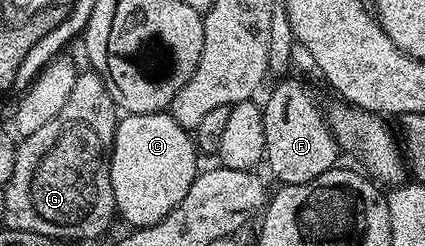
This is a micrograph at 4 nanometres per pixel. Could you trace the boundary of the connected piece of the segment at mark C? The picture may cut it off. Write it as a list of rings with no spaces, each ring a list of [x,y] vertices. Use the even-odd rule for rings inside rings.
[[[172,113],[160,114],[125,114],[115,128],[113,151],[109,157],[111,172],[111,188],[113,189],[113,205],[119,218],[129,225],[129,228],[140,228],[159,224],[187,196],[187,188],[197,178],[199,173],[199,151],[191,137],[190,131],[182,128],[173,119]]]

